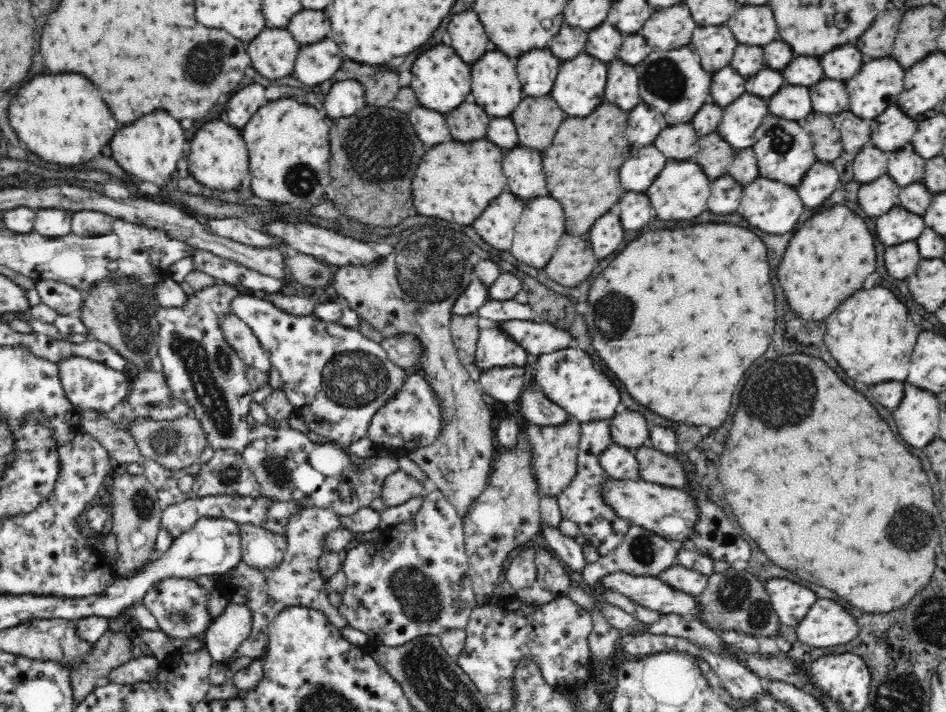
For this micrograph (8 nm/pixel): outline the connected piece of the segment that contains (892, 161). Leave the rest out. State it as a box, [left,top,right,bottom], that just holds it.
[888,146,926,186]

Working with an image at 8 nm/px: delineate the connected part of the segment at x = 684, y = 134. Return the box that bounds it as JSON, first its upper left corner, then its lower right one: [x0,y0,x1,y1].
[653,123,699,160]

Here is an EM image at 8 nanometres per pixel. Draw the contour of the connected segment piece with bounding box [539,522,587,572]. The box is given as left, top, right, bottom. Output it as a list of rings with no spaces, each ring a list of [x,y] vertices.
[[[543,522],[540,524],[539,533],[543,540],[546,540],[549,550],[556,554],[570,571],[581,571],[587,565],[581,545],[578,545],[573,537],[563,535],[558,527]]]

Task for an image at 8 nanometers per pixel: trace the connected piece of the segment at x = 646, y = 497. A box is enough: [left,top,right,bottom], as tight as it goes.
[603,478,699,542]

